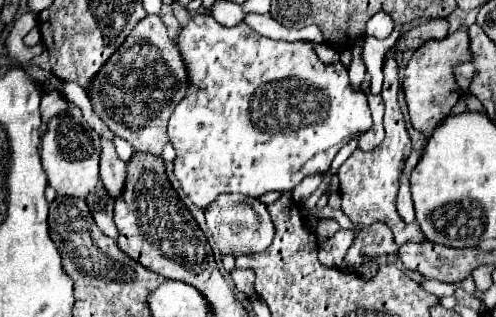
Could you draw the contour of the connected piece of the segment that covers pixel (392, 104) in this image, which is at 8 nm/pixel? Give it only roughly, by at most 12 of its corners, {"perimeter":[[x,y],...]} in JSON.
{"perimeter":[[385,58],[385,140],[341,164],[341,210],[359,228],[377,220],[398,245],[421,242],[395,210],[411,138],[399,108],[399,64]]}

